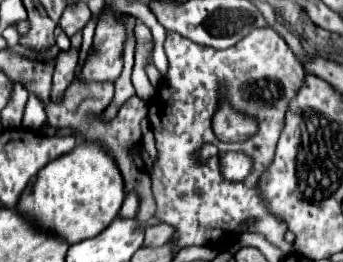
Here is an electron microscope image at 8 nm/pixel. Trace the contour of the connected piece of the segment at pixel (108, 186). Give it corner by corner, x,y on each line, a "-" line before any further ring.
80,142
74,146
72,154
48,162
40,174
30,184
30,190
20,198
18,212
34,218
46,230
50,228
68,244
82,242
100,234
118,216
126,190
120,176
116,160
104,146
94,146
96,142

